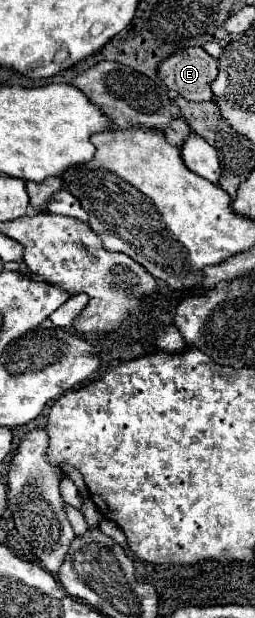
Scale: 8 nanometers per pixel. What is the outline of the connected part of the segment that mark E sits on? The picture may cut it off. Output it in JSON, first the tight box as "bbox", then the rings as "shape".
{"bbox":[156,47,218,101],"shape":[[[188,47],[168,55],[156,69],[158,79],[188,101],[210,101],[210,83],[216,79],[218,63],[202,47]]]}

